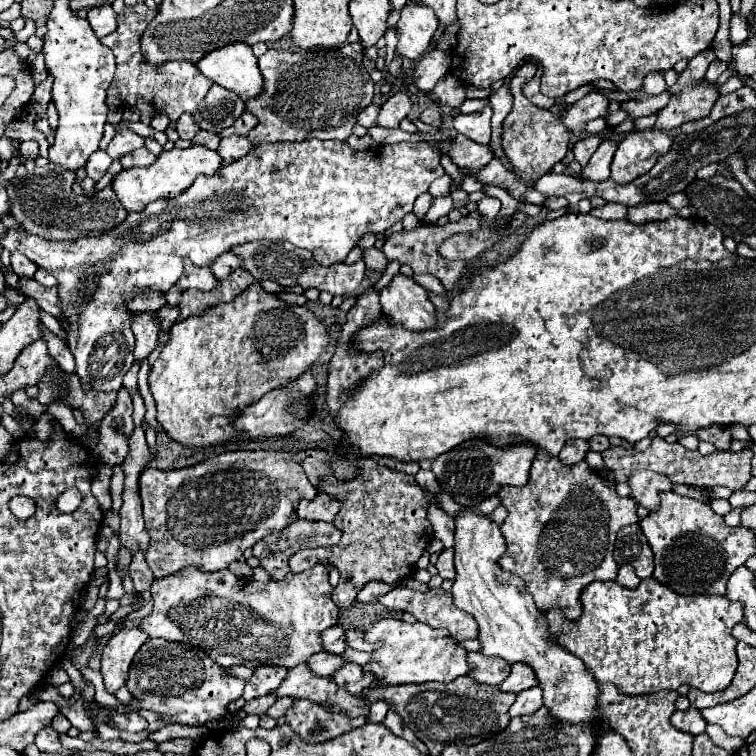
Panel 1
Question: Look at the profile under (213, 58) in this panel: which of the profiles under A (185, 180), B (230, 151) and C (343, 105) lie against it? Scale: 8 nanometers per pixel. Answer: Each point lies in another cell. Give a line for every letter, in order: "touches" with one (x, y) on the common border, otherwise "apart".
A: apart
B: apart
C: touches (263, 81)

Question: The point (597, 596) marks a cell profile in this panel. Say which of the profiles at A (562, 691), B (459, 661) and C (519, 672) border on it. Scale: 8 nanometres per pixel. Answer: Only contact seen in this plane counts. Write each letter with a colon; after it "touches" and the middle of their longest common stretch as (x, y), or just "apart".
A: touches (570, 652)
B: apart
C: apart

